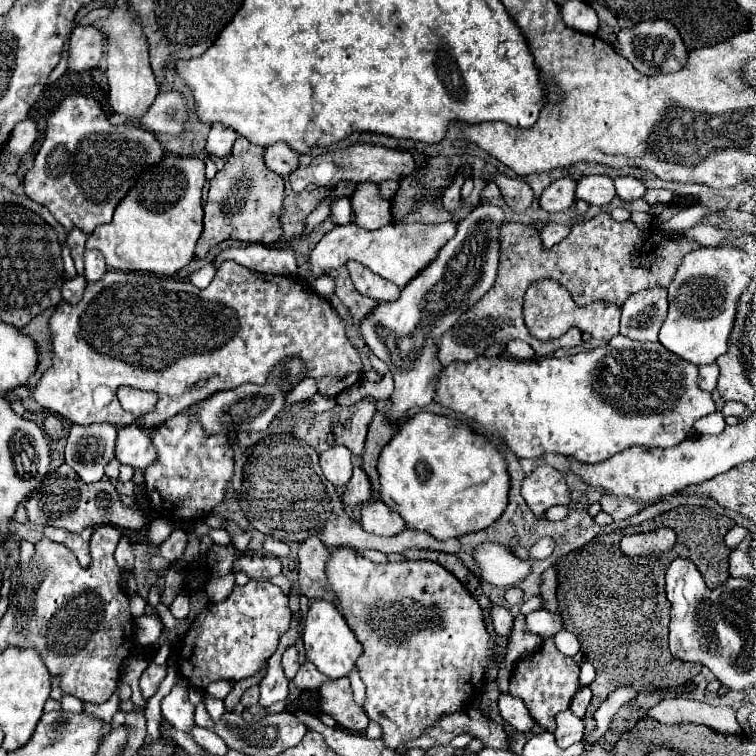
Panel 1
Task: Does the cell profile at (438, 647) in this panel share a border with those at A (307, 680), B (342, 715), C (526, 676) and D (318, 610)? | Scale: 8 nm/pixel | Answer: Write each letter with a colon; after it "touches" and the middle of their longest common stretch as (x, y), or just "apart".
A: apart
B: touches (365, 713)
C: apart
D: touches (352, 632)

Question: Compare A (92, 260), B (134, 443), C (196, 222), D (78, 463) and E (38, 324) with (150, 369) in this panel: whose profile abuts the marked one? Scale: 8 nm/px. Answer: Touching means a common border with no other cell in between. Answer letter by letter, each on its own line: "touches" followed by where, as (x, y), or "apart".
A: touches (99, 278)
B: touches (137, 425)
C: touches (139, 271)
D: touches (97, 422)
E: touches (51, 347)

